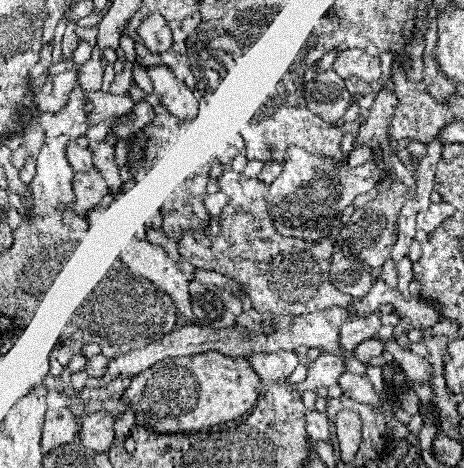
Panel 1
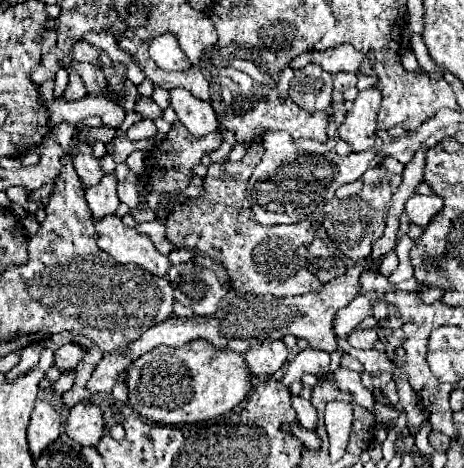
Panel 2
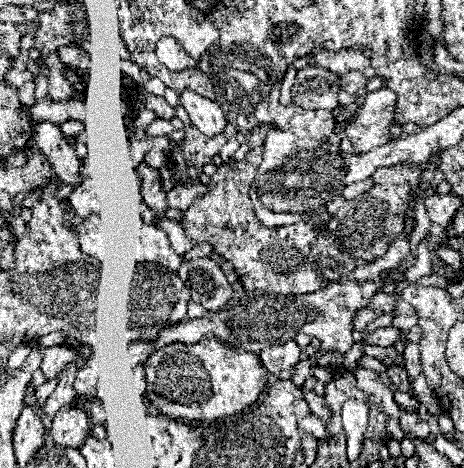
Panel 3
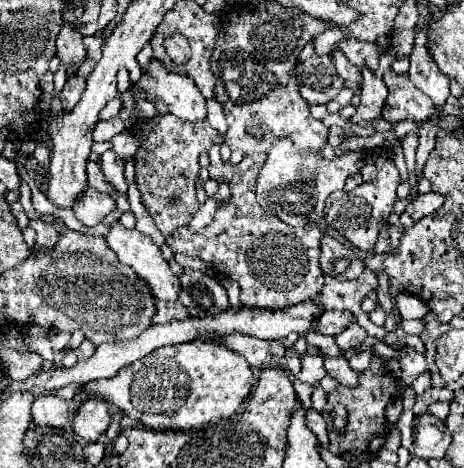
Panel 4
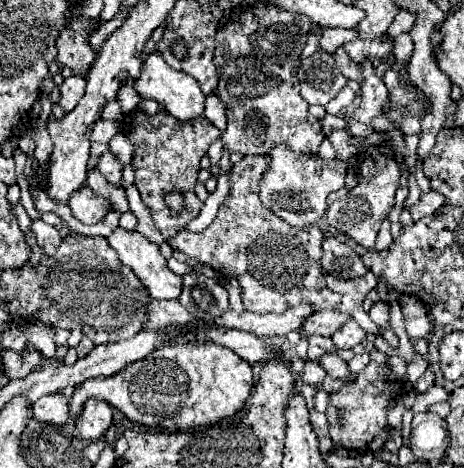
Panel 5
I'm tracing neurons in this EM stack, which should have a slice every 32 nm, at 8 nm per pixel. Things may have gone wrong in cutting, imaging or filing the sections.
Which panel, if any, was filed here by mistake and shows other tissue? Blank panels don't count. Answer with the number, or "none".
none

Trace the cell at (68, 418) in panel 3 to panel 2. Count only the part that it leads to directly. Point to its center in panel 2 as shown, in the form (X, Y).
(86, 426)

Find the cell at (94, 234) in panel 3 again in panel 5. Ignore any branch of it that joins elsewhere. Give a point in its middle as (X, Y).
(135, 251)

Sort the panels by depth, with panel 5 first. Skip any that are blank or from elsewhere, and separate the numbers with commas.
5, 4, 1, 2, 3

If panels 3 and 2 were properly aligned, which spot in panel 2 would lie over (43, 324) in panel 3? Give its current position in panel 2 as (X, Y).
(56, 322)

